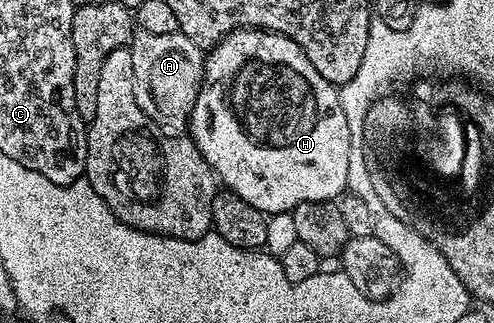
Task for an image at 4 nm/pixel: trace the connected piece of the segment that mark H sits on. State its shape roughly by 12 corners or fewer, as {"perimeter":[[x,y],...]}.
{"perimeter":[[231,30],[188,134],[267,216],[347,189],[339,87]]}

